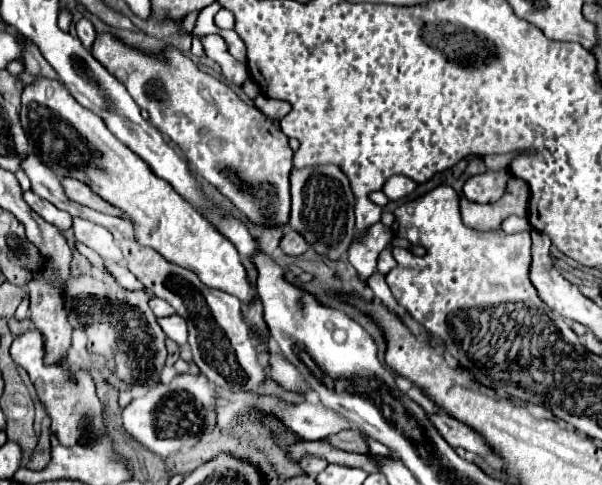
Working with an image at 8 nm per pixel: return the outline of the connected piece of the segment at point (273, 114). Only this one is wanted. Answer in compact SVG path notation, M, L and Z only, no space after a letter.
M257 95L255 99L255 105L259 109L263 109L263 113L275 121L283 119L289 111L291 111L291 105L287 101L279 101L279 99L269 99L267 95Z

